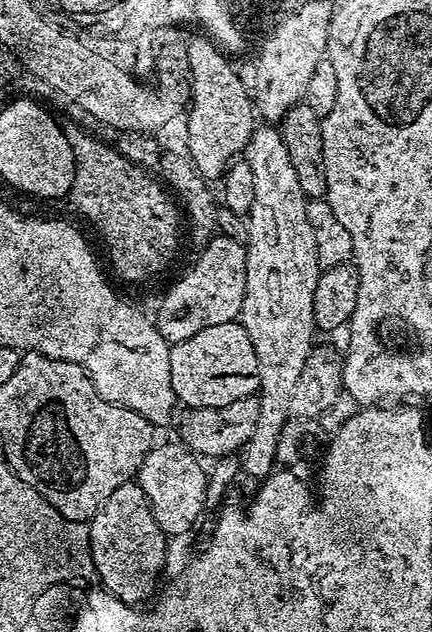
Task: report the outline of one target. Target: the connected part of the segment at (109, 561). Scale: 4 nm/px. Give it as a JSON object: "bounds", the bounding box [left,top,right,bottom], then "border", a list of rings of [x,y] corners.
{"bounds":[89,481,169,604],"border":[[[132,481],[121,485],[121,489],[113,489],[109,501],[99,506],[89,526],[91,560],[97,579],[103,582],[100,583],[102,590],[117,596],[122,603],[142,604],[142,599],[156,590],[155,582],[167,559],[169,539],[153,517],[153,509],[145,493],[141,493],[138,482]]]}

